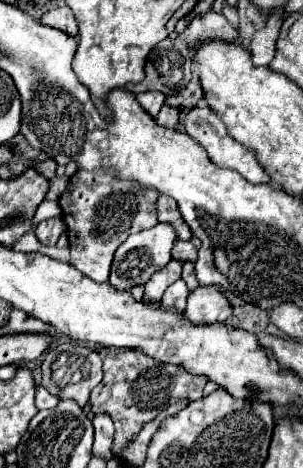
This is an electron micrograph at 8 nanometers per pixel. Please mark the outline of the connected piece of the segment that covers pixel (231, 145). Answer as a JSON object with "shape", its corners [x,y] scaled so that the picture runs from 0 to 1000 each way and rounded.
{"shape":[[[680,218],[653,222],[653,231],[640,231],[640,235],[627,235],[627,239],[614,244],[607,282],[620,282],[653,308],[673,312],[673,321],[686,325],[693,342],[700,342],[713,355],[779,363],[779,368],[792,368],[792,372],[799,372],[818,389],[832,389],[832,393],[884,393],[884,389],[891,389],[891,376],[871,368],[865,350],[845,342],[838,321],[825,321],[825,316],[785,308],[785,303],[746,282],[746,269],[733,265],[733,256],[726,256],[706,239],[693,239],[693,231],[686,231]]]}

